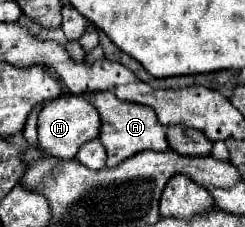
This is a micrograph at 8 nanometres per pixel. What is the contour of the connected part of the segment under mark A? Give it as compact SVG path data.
M92 92L86 94L88 102L96 106L102 118L102 130L100 130L100 142L106 148L106 166L118 166L130 156L136 156L144 150L156 150L156 152L166 152L168 140L166 140L166 128L158 122L156 114L148 106L140 104L130 104L118 100L112 92Z

